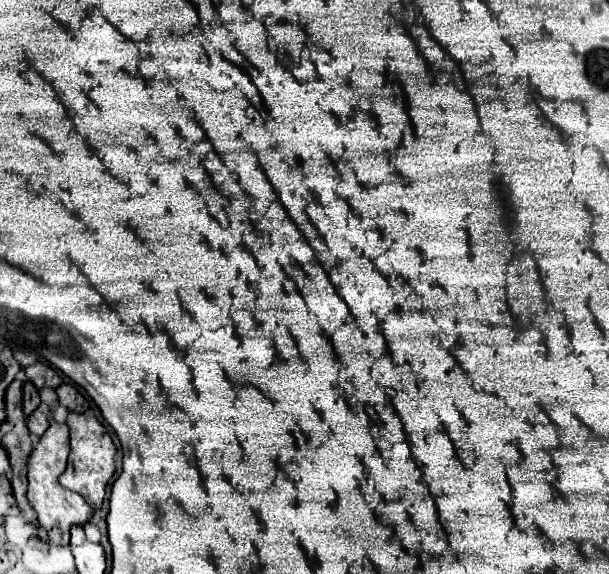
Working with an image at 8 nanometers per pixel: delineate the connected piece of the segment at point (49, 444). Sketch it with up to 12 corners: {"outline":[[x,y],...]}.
{"outline":[[68,426],[50,428],[28,460],[28,502],[50,544],[92,518],[86,500],[60,486]]}

